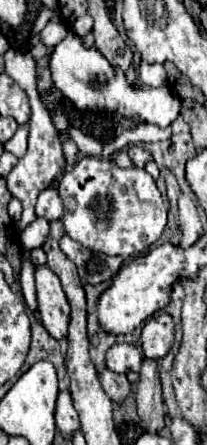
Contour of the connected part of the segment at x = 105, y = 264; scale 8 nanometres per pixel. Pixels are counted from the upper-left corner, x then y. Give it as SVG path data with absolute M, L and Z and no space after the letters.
M64 235L60 239L60 249L64 251L64 255L72 263L76 263L78 275L82 279L82 285L86 285L86 283L90 283L90 285L104 283L104 281L112 279L122 267L122 259L120 257L94 255L92 251L84 249L80 243L72 241L68 235Z

